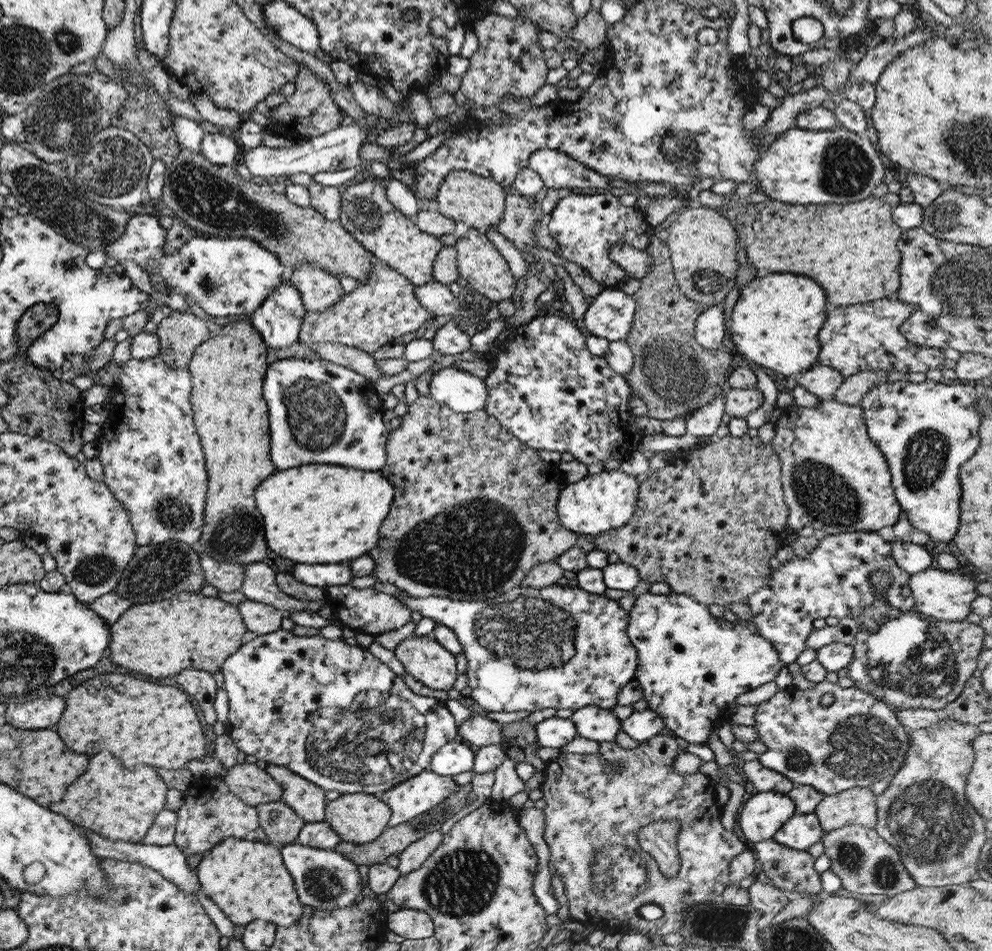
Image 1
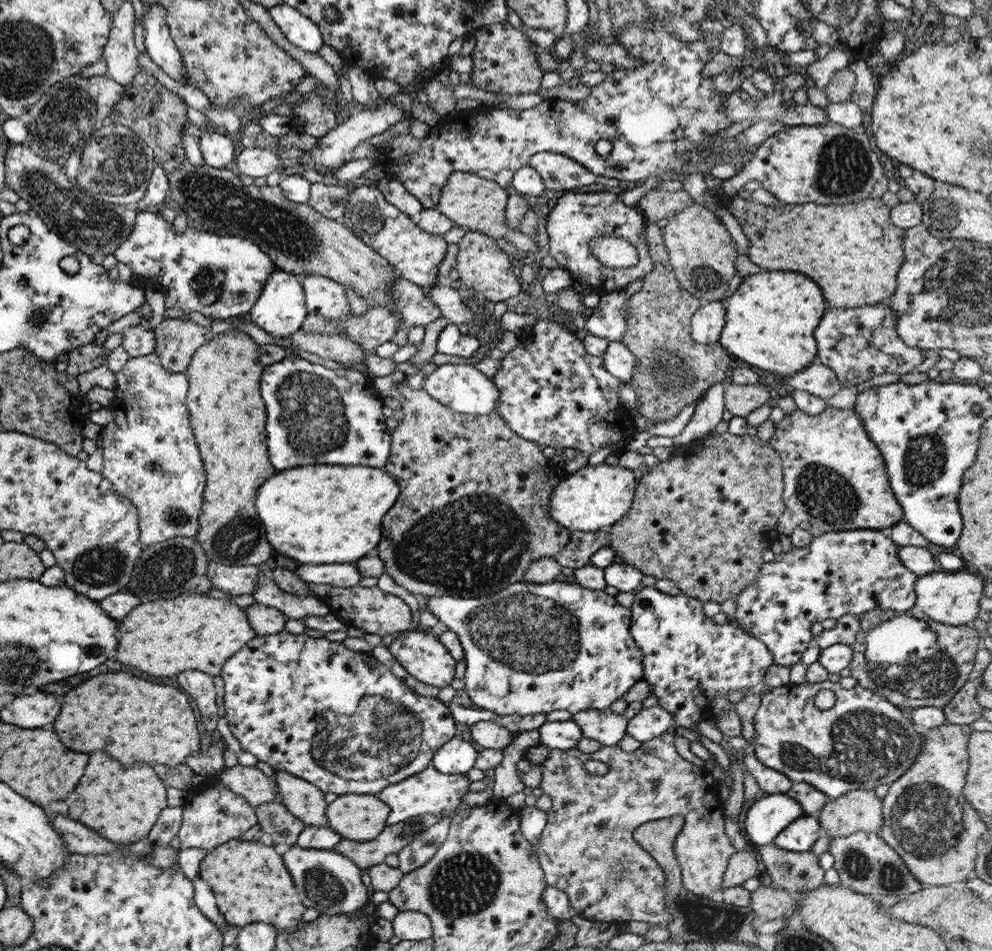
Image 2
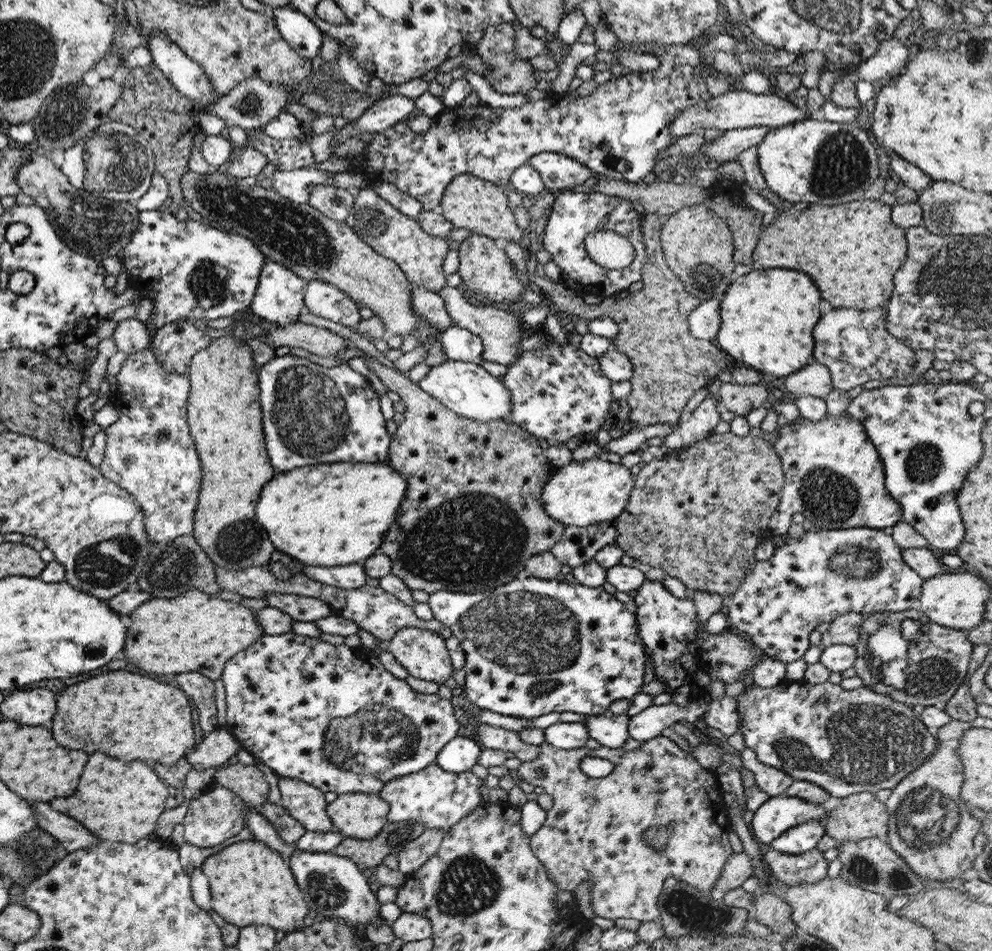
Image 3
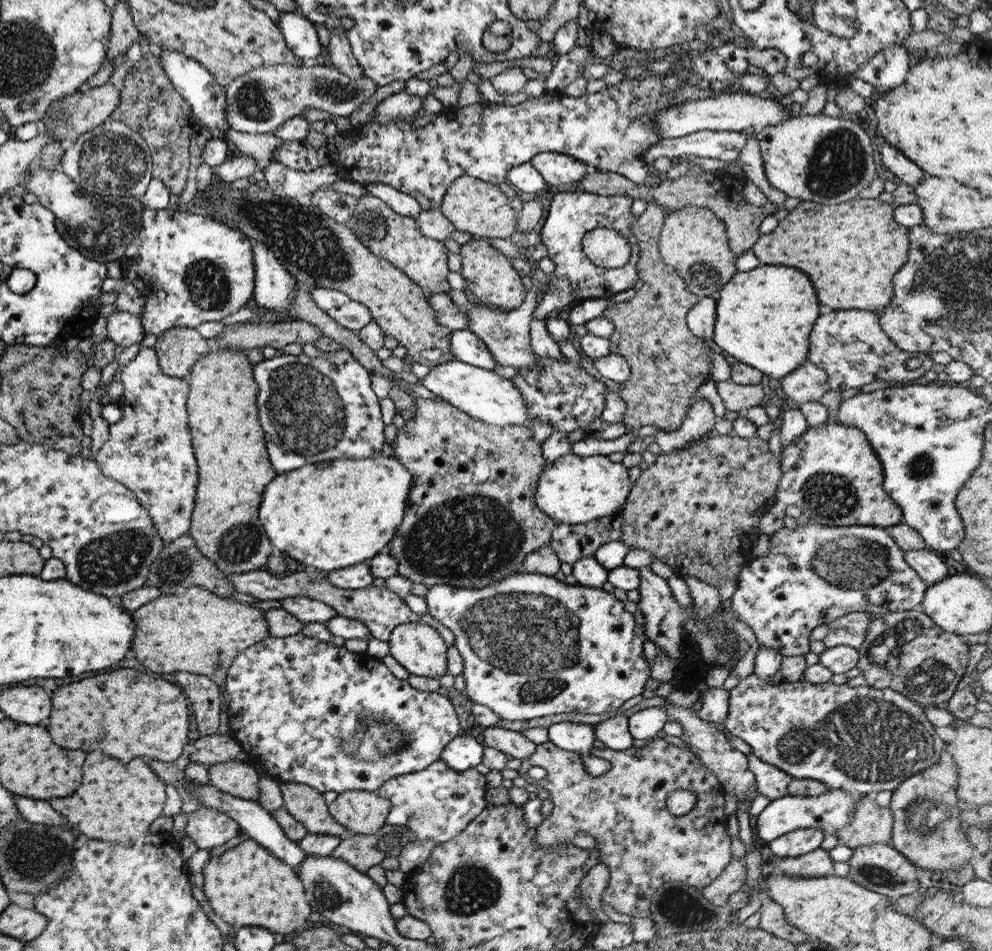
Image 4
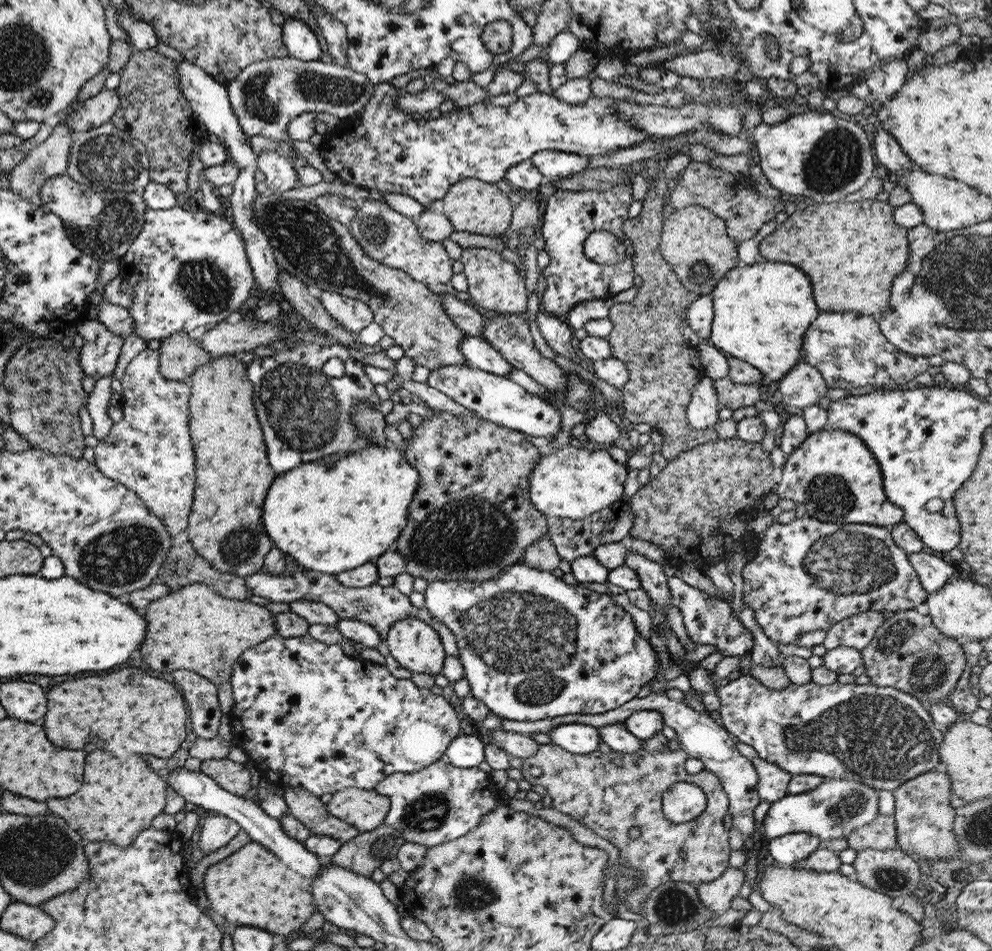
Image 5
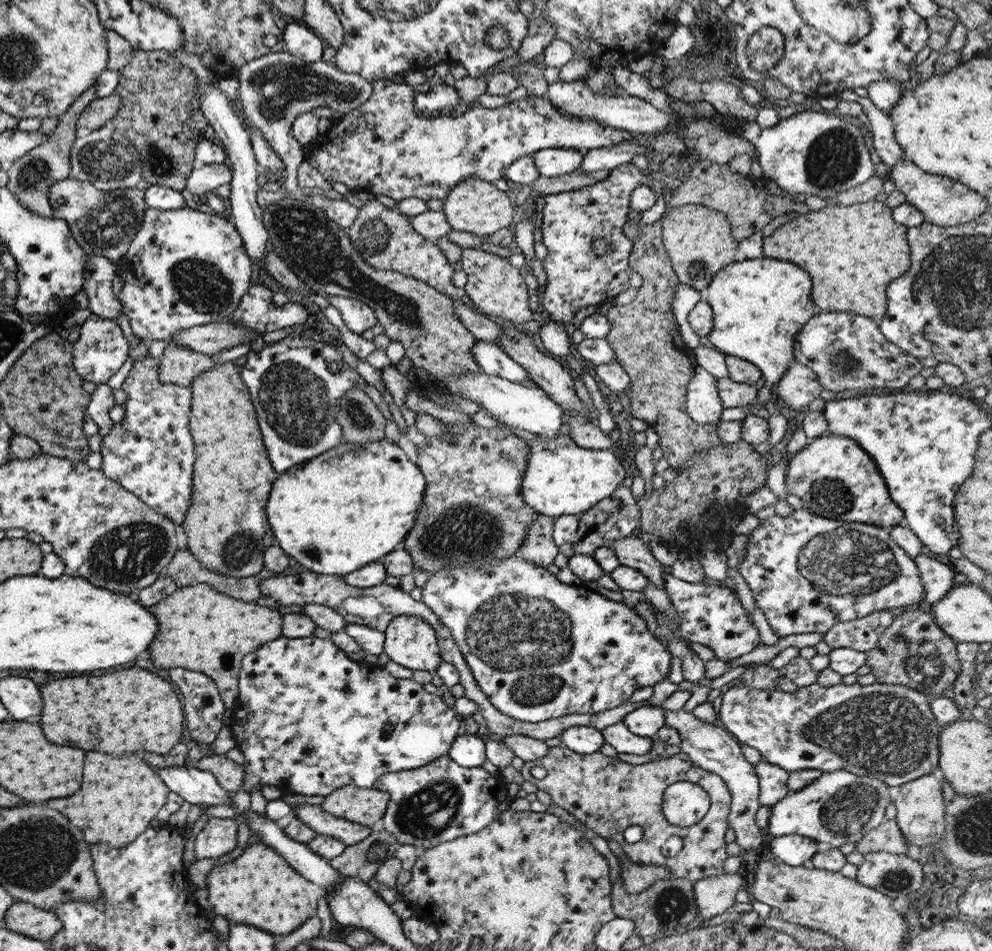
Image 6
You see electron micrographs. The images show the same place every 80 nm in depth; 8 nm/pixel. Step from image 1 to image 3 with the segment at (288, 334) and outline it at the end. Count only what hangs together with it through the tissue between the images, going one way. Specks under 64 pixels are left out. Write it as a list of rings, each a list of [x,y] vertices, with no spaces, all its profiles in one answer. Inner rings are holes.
[[[264,257],[264,265],[258,276],[258,283],[251,304],[248,306],[251,314],[260,318],[261,322],[269,322],[271,327],[285,328],[298,319],[299,314],[304,311],[303,302],[306,281],[295,276],[284,266]]]

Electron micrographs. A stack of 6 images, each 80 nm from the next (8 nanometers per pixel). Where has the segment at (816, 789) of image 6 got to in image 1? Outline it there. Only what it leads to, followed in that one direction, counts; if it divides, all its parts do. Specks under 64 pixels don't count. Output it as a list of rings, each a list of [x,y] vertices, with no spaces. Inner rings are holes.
[[[756,792],[743,799],[739,807],[739,830],[748,844],[769,840],[794,815],[791,799],[780,792]]]

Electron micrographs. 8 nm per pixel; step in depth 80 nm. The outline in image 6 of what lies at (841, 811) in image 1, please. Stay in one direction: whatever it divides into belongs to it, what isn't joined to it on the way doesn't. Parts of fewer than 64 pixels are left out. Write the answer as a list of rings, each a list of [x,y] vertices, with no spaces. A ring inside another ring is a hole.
[[[885,819],[875,828],[866,832],[854,842],[854,850],[859,854],[868,852],[886,852],[889,854],[905,854],[907,844],[895,820]]]

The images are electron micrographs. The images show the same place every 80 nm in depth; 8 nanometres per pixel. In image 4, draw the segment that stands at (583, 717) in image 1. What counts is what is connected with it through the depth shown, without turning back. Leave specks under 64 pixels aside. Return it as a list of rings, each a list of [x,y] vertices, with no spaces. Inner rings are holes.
[[[615,715],[595,724],[594,737],[611,750],[625,750],[631,747],[632,736],[628,731],[628,720],[623,715]]]

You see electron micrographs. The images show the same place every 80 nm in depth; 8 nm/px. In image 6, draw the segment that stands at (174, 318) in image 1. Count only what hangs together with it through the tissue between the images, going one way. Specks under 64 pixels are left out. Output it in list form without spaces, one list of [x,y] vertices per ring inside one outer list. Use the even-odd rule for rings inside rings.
[[[166,340],[158,362],[158,381],[183,387],[189,387],[201,371],[205,372],[214,366],[206,354],[189,350],[169,340]]]

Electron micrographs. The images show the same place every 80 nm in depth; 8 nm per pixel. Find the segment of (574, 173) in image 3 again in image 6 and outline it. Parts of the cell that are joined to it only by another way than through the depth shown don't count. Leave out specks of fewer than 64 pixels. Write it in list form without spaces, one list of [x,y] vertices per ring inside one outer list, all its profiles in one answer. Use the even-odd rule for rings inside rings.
[[[544,148],[532,154],[539,175],[559,176],[580,168],[582,153],[571,148]]]

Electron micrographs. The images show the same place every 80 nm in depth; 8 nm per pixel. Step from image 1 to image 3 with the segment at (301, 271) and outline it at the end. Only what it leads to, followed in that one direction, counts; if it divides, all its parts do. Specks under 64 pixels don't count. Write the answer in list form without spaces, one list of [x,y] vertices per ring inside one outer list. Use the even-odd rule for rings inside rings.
[[[306,281],[302,299],[304,310],[319,318],[343,324],[351,329],[354,329],[361,320],[357,312],[357,303],[353,302],[342,290],[325,281]]]

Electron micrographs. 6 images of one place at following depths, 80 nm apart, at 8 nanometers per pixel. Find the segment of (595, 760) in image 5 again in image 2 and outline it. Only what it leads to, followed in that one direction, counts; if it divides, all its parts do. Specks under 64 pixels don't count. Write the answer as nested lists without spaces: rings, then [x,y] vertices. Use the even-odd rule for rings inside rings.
[[[671,730],[661,733],[659,736],[656,736],[651,740],[642,742],[637,749],[631,752],[621,751],[617,746],[605,745],[601,745],[599,750],[591,753],[581,752],[576,748],[570,748],[567,750],[551,748],[544,759],[537,764],[541,770],[541,781],[538,787],[541,788],[542,794],[549,796],[551,799],[551,808],[546,812],[546,825],[543,827],[543,830],[539,835],[538,845],[533,846],[533,848],[536,852],[546,885],[556,888],[556,890],[563,892],[567,896],[570,905],[569,911],[576,913],[578,916],[586,918],[587,920],[599,921],[604,924],[616,920],[627,923],[631,920],[631,922],[646,922],[648,925],[656,924],[657,926],[663,926],[666,928],[673,918],[667,911],[665,911],[665,906],[663,906],[663,902],[665,902],[663,871],[661,871],[659,865],[655,863],[653,857],[648,852],[645,852],[633,839],[633,832],[640,824],[662,819],[663,817],[684,818],[684,824],[673,843],[674,857],[677,861],[677,868],[680,870],[683,889],[700,897],[708,897],[711,892],[714,892],[714,890],[721,889],[721,881],[723,881],[723,874],[725,873],[727,861],[732,854],[736,853],[723,831],[723,801],[718,797],[718,791],[721,784],[713,779],[711,773],[707,772],[705,768],[700,769],[691,762],[688,762],[681,758],[681,756],[677,755],[675,748],[673,747],[673,737],[674,735]],[[586,760],[598,760],[599,762],[604,762],[608,766],[607,772],[601,776],[589,774],[584,767],[584,762]]]

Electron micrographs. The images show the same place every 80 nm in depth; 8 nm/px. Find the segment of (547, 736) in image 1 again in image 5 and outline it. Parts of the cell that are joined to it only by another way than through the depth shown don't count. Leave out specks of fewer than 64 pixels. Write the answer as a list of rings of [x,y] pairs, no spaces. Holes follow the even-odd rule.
[[[560,724],[548,732],[550,742],[571,754],[584,755],[597,749],[600,736],[588,724]]]

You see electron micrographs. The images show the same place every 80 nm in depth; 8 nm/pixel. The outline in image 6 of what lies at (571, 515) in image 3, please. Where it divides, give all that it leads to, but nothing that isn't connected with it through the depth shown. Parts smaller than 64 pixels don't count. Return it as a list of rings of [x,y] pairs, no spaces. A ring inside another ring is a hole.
[[[542,436],[541,441],[527,445],[527,466],[521,479],[524,503],[539,515],[555,518],[579,515],[600,500],[611,496],[625,478],[616,450],[586,450],[577,447],[571,438]]]

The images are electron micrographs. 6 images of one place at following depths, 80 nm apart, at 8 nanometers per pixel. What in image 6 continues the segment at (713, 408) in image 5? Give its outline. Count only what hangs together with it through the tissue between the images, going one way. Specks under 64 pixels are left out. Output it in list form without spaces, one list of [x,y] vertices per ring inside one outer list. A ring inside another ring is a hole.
[[[695,363],[685,390],[686,412],[693,423],[716,425],[723,407],[716,390],[716,378]]]

